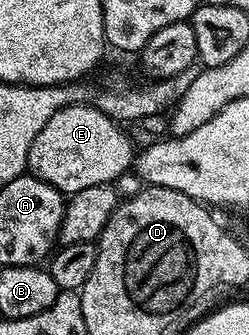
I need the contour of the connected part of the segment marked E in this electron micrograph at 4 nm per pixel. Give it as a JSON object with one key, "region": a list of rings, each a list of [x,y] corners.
{"region":[[[91,105],[67,107],[42,128],[30,145],[27,170],[54,189],[75,193],[94,185],[112,185],[120,175],[129,174],[134,148],[123,126]]]}

